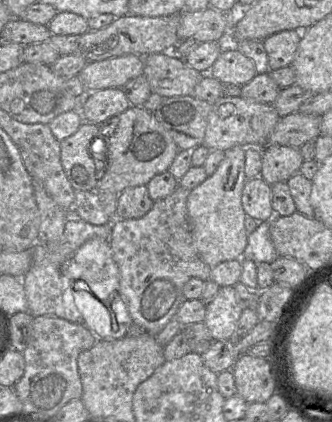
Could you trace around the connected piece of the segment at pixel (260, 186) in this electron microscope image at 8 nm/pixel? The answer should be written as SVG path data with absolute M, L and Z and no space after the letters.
M261 176L246 180L241 201L245 213L258 221L270 221L275 216L271 204L271 185Z

